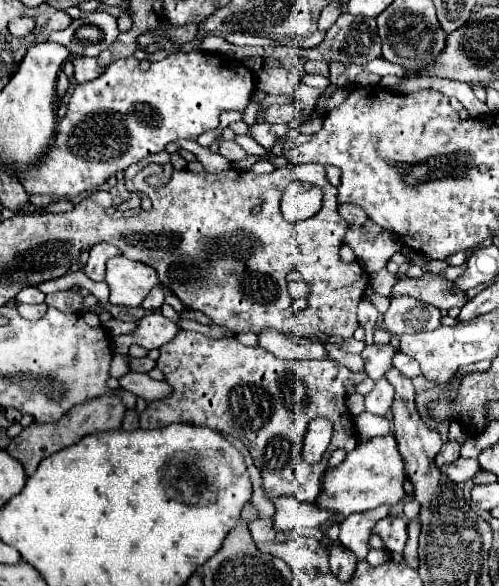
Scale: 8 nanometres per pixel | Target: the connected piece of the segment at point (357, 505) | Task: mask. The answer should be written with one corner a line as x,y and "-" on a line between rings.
394,434
370,438
368,442
360,442
352,452
346,454
344,462
336,468
326,470
322,480
322,492
318,496
318,506
336,510
334,520
342,522
352,512
364,512
372,510
380,504
394,506
400,502
402,496
402,482
406,480
404,460
398,452
398,444
394,440

